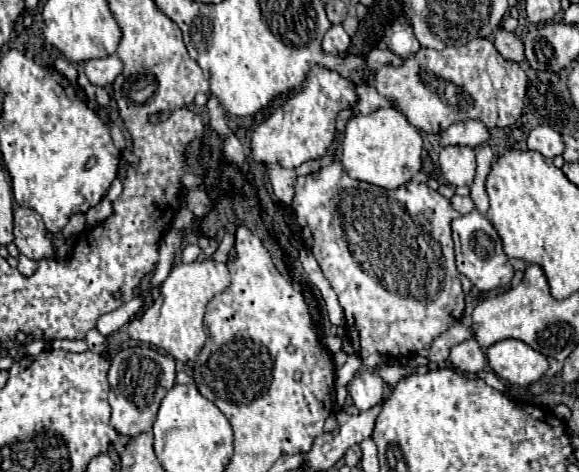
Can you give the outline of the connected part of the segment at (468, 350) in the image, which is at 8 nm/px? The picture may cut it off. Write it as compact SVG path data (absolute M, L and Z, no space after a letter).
M473 337L451 347L449 359L453 361L455 367L469 371L469 373L479 373L485 367L485 353L481 351L481 347L477 345L477 341Z

